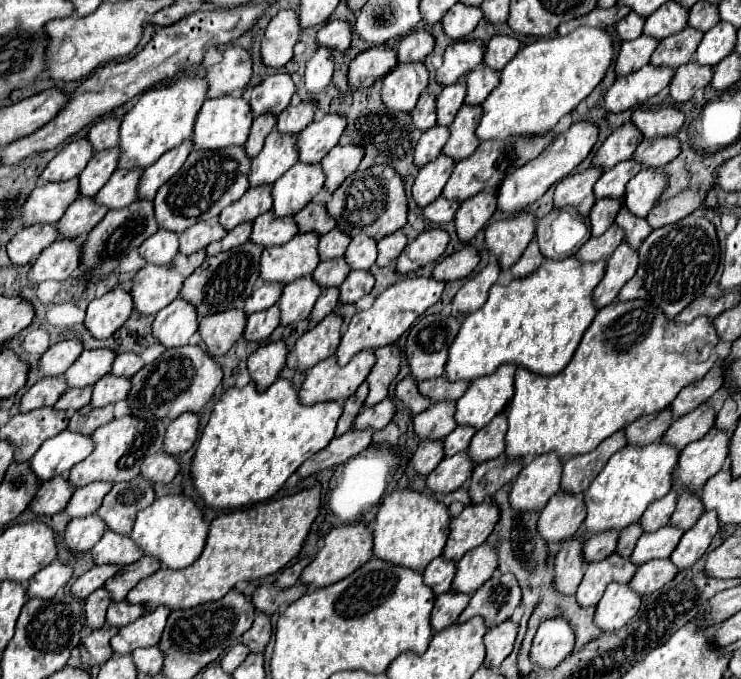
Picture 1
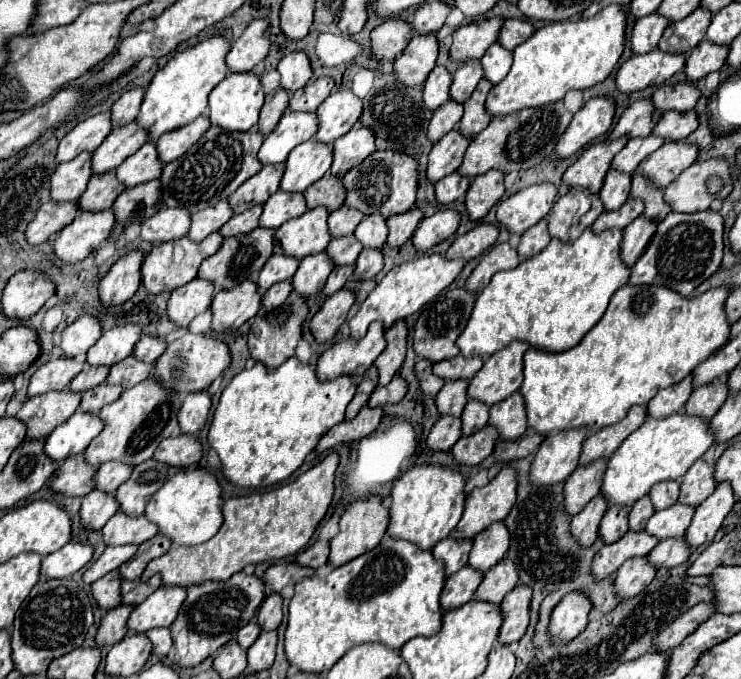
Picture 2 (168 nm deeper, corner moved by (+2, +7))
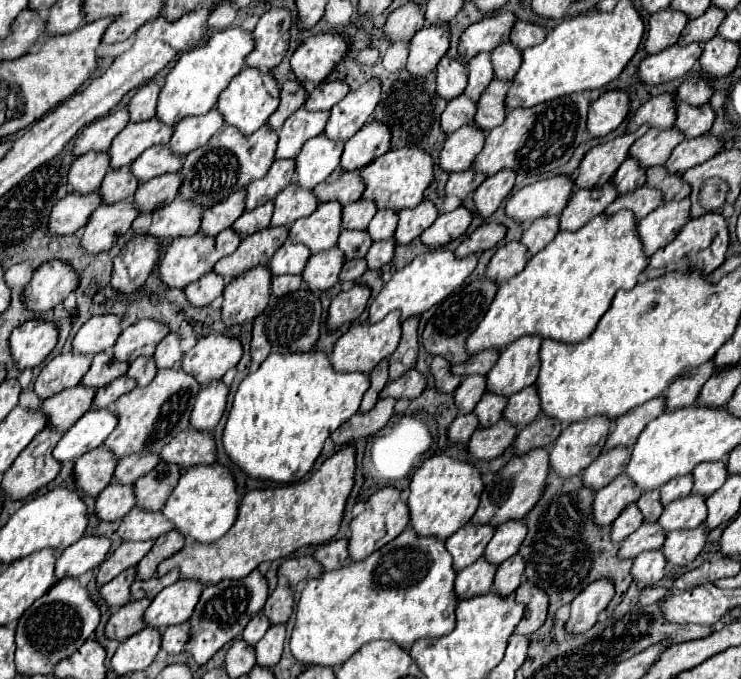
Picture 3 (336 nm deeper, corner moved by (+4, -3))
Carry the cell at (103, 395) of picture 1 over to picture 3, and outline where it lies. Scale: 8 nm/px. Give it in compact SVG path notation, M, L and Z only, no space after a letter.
M137 358L131 362L131 368L127 372L127 376L135 378L139 386L147 386L157 374L157 366L153 362L153 358Z

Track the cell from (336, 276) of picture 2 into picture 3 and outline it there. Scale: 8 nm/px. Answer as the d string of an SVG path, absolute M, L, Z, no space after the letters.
M359 258L359 260L347 260L345 266L343 266L343 270L341 270L339 280L341 280L341 282L355 282L355 280L359 280L359 278L365 274L365 270L367 270L365 258Z

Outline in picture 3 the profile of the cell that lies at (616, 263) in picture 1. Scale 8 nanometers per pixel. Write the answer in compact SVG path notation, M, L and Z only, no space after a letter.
M683 198L681 202L663 202L657 210L639 220L637 232L649 256L681 232L681 228L689 222L689 208L689 198Z

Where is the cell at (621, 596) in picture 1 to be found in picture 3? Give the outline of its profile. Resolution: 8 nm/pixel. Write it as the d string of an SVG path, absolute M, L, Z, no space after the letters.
M649 550L635 558L631 572L637 582L645 586L653 586L665 576L665 566L667 566L667 560L663 550Z

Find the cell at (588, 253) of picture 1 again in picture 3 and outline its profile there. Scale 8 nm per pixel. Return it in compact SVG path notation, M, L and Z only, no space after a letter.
M641 186L633 192L627 192L627 194L621 194L605 212L613 214L617 210L633 210L637 220L645 218L651 210L655 210L659 204L663 202L661 198L661 190L653 190L649 186Z

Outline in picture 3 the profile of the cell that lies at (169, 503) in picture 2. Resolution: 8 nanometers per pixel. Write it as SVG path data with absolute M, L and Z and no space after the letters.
M217 462L211 466L193 466L181 474L179 484L167 498L163 514L185 538L195 542L215 542L235 524L239 500L237 482L227 466Z

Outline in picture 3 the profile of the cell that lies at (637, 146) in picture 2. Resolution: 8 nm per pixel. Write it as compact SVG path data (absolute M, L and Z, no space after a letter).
M651 128L643 138L639 138L633 146L631 146L631 156L637 158L641 162L641 166L657 166L657 164L665 164L669 154L673 152L673 148L683 142L685 136L675 130L659 130L659 128Z

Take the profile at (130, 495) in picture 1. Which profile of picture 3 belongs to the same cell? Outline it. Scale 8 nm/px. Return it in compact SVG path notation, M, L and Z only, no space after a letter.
M159 462L149 474L141 476L135 482L135 496L137 506L147 510L161 510L177 486L177 480L181 476L181 466L173 466L169 462Z

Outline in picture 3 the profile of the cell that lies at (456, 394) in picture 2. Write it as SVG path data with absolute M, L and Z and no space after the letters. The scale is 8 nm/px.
M467 376L461 386L455 392L455 404L463 414L473 412L473 406L477 406L477 402L481 400L481 396L485 394L485 376Z

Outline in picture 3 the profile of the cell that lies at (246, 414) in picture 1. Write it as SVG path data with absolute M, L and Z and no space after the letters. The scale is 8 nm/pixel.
M297 352L297 354L271 354L255 372L247 374L241 382L233 408L223 432L223 444L229 458L251 478L291 484L301 480L315 464L323 442L345 420L349 420L361 404L369 388L369 376L363 372L337 372L333 370L325 352Z

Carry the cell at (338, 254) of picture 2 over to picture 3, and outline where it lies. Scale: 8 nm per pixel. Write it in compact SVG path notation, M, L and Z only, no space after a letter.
M343 230L337 246L345 252L345 258L363 258L371 248L373 240L369 240L367 230Z

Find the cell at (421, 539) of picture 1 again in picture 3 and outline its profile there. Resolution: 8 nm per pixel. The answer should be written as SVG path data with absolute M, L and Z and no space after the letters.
M431 456L421 468L413 474L409 484L407 506L411 512L411 524L421 536L437 536L439 540L447 540L453 532L457 532L463 524L467 524L477 506L483 492L481 472L465 460L453 460L449 456Z

